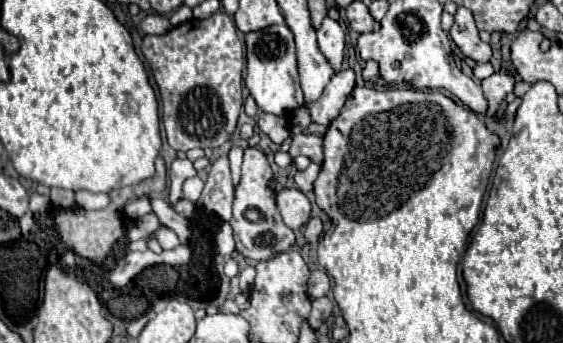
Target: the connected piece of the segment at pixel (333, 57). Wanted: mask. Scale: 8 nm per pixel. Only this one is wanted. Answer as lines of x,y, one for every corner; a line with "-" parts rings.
328,16
322,20
322,26
318,28
318,46
334,70
340,70
340,66
342,66
344,36
346,34
336,20
332,20

